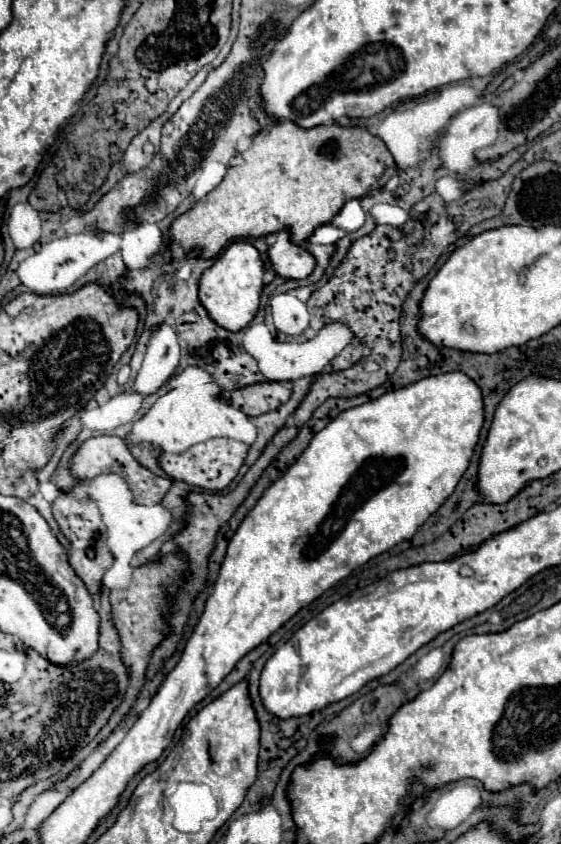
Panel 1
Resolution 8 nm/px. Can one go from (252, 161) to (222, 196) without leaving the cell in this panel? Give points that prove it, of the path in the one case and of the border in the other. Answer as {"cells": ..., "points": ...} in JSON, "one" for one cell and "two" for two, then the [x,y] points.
{"cells":"one","points":[[243,183]]}

